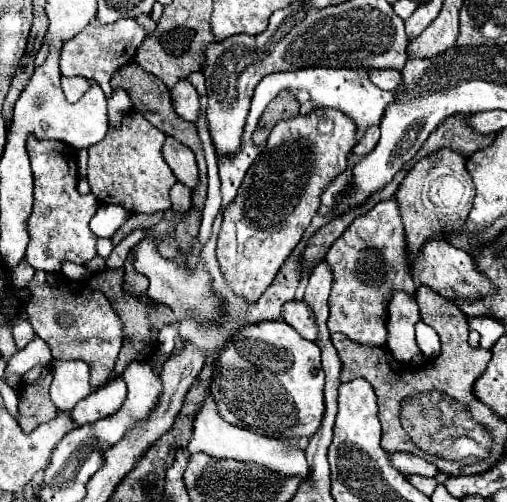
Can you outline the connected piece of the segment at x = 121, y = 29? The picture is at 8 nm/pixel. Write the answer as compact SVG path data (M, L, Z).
M125 18L113 24L99 24L91 22L85 28L66 41L60 54L59 67L63 76L83 76L87 80L95 80L103 92L109 96L113 90L109 86L109 80L115 70L125 66L127 62L133 62L135 50L145 40L147 32L135 18Z

